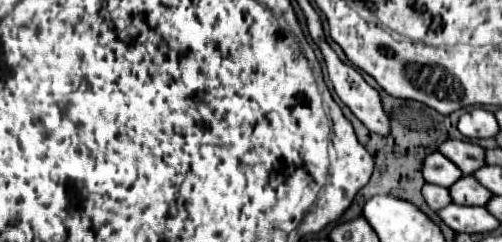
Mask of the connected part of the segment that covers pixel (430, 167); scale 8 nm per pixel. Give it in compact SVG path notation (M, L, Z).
M432 152L424 158L424 164L422 164L422 176L426 182L430 184L438 184L438 186L452 186L460 176L460 168L450 162L446 156L442 156L440 152Z

